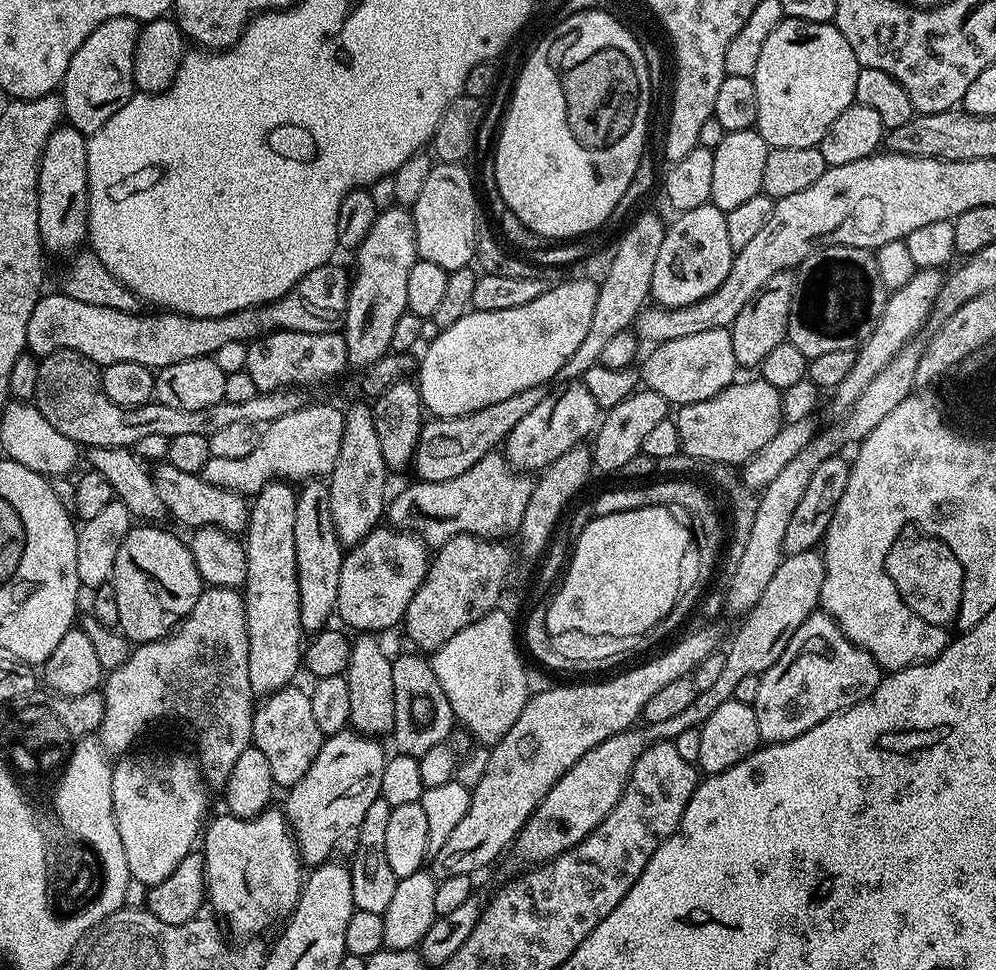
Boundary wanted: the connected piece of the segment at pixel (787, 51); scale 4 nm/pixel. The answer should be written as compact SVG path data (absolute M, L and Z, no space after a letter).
M785 18L766 38L752 75L758 94L754 128L769 148L819 146L830 122L855 101L860 69L835 23Z

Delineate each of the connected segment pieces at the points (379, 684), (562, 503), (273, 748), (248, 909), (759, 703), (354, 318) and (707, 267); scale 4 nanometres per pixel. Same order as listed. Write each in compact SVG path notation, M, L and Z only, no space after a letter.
M360 634L352 640L352 653L346 675L350 686L351 727L365 736L384 738L394 726L393 657L387 656L383 646L376 640L379 639L372 634Z
M577 446L566 454L562 454L562 458L558 458L549 468L543 469L539 473L538 479L532 486L530 502L526 502L526 514L522 514L522 522L518 529L520 552L526 559L536 562L545 555L546 549L557 531L556 523L559 522L568 500L574 499L583 490L588 475L593 475L593 472L591 451L587 447Z
M289 686L265 696L252 713L252 743L267 758L270 774L281 789L292 788L310 770L310 762L318 758L326 737L314 722L310 698L305 689Z
M269 806L260 812L254 818L243 820L237 816L221 814L216 821L209 823L202 832L202 844L204 840L204 848L202 847L202 855L204 858L204 878L206 881L206 900L212 908L217 912L217 917L224 916L223 923L232 927L232 932L236 936L248 936L244 938L256 938L259 932L264 932L267 928L272 928L276 923L279 925L281 921L292 915L292 909L296 907L298 898L300 897L300 885L302 883L302 861L300 851L296 849L296 839L292 836L292 829L288 826L288 820L284 817L283 811L279 807Z
M817 610L798 626L794 638L782 650L782 658L759 676L758 698L754 705L761 741L781 744L810 726L838 714L851 704L872 696L882 679L880 663L865 648L851 644L834 617Z
M404 206L383 209L374 226L370 226L370 234L366 234L359 248L355 249L354 256L356 269L350 272L342 335L349 365L364 370L389 355L394 325L408 311L406 278L410 278L410 266L414 266L418 258L411 211Z
M711 202L689 212L679 213L673 224L664 230L662 250L658 250L658 262L654 262L651 299L662 308L690 306L718 290L726 276L734 253L730 248L726 216Z

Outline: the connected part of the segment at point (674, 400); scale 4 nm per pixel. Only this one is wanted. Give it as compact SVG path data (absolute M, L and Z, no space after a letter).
M726 328L702 330L702 334L686 334L686 338L674 338L657 344L651 351L648 357L643 357L644 365L642 360L638 368L643 387L654 394L662 394L662 398L672 406L706 402L706 398L714 398L714 394L718 394L737 379L738 365L734 358L734 342L731 331Z

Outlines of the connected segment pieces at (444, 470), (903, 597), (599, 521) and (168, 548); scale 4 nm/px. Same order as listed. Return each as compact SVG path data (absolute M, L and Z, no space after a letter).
M543 384L530 390L522 390L502 402L494 402L494 406L482 406L482 410L474 410L474 414L466 414L458 418L428 418L423 421L418 438L416 452L412 456L411 471L416 471L417 481L446 482L446 478L458 478L474 462L478 462L490 452L497 451L507 440L510 430L548 396L549 389Z
M918 522L908 523L903 534L887 551L885 569L901 603L904 603L913 615L931 622L935 628L948 631L951 640L960 635L962 602L968 576L958 563L953 544L945 540L945 535L929 531Z
M646 506L639 508L635 512L623 512L622 514L610 514L607 518L596 518L591 522L592 528L588 528L584 532L584 536L580 536L570 548L570 555L567 558L567 565L563 570L562 579L559 581L556 593L550 601L550 615L548 615L548 625L551 627L587 627L590 630L639 630L645 628L646 622L659 623L660 620L667 618L670 614L675 600L679 594L679 570L681 569L682 554L686 552L686 548L690 545L690 532L680 520L676 520L677 513L671 508L659 508L658 506Z
M134 526L126 534L110 581L118 602L118 628L136 646L162 639L194 610L202 591L191 547L164 526Z

